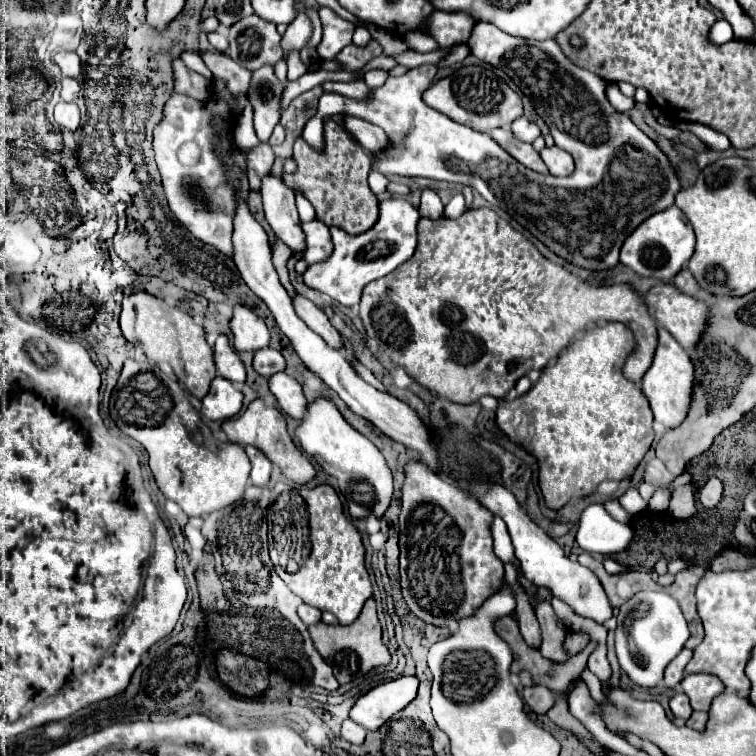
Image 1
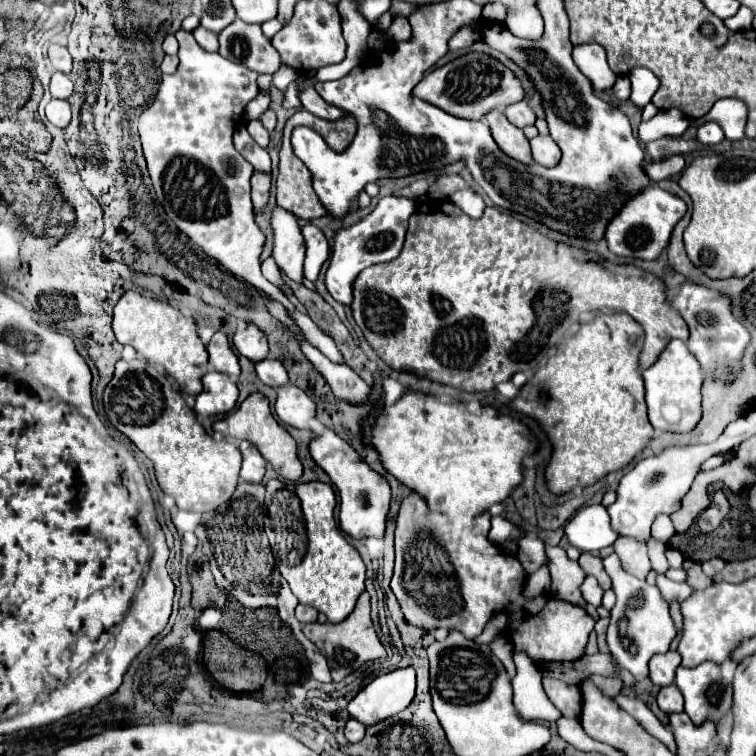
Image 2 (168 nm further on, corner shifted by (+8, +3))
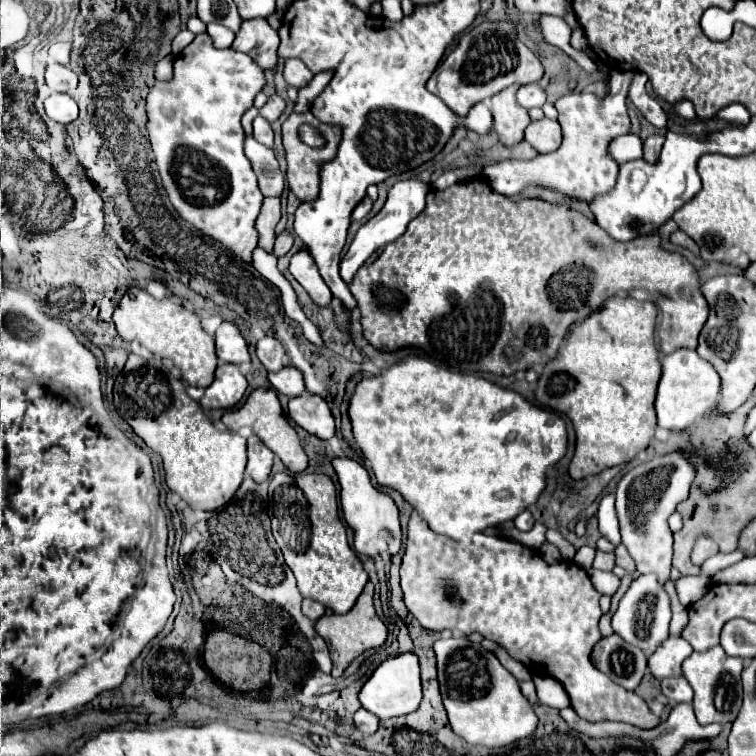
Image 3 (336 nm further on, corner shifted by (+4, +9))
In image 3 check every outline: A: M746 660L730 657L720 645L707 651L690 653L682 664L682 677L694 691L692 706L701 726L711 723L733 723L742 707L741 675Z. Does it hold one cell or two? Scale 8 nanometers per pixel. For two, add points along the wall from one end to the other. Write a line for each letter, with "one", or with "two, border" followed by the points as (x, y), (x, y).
A: one

